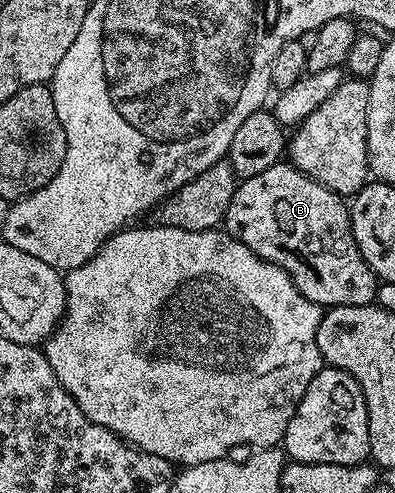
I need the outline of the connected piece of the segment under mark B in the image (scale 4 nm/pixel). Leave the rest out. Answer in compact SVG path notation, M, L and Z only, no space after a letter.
M287 162L272 165L264 169L264 173L256 173L256 177L248 177L235 186L224 220L224 230L236 241L248 245L248 249L255 251L261 259L284 268L298 292L319 308L368 307L375 302L379 280L364 261L352 237L350 209L343 196L309 179Z

